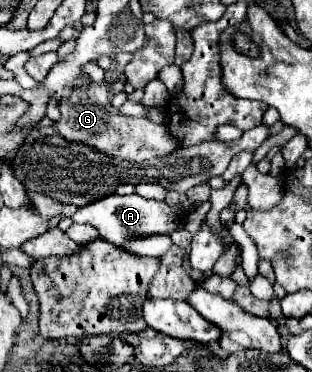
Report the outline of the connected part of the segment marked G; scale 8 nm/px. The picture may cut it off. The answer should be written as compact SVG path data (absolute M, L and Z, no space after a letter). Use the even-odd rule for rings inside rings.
M108 70L102 82L88 82L84 90L72 90L72 94L58 106L62 116L54 122L54 130L68 142L88 142L92 150L100 150L110 158L124 158L130 162L144 162L174 152L178 144L164 124L154 124L148 118L124 116L118 108L112 106L112 82L114 78Z

